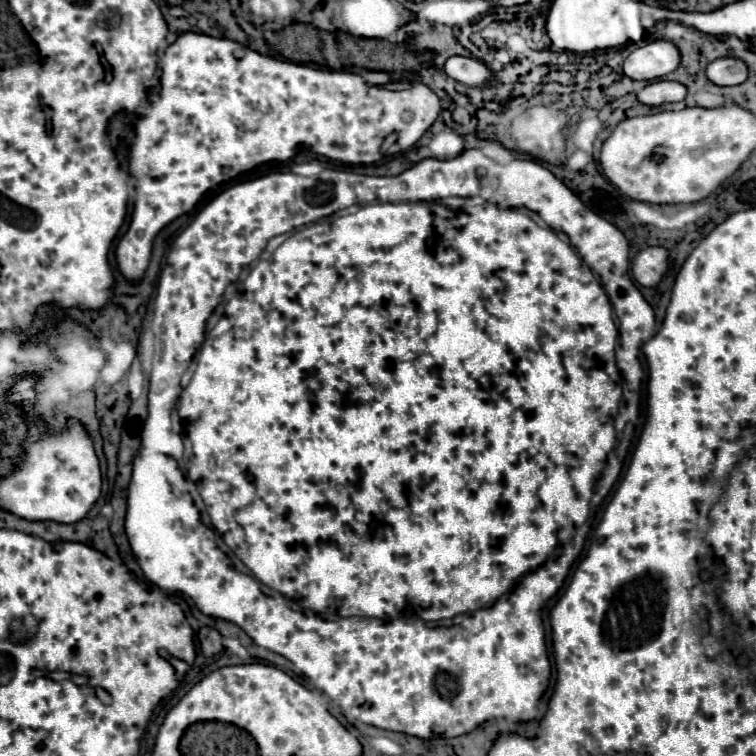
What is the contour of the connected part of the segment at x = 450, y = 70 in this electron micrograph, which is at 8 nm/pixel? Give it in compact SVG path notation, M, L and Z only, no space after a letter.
M451 56L443 66L445 74L453 80L459 80L469 86L481 86L491 80L491 72L475 58L463 58L463 56Z

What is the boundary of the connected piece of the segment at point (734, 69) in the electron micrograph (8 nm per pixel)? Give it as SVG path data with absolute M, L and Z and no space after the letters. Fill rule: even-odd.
M717 58L707 66L707 78L717 86L735 86L745 82L749 76L749 68L741 58Z

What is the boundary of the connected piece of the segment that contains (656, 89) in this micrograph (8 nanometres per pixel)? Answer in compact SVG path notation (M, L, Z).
M659 80L659 82L645 86L637 94L637 98L639 98L639 102L649 104L649 106L661 106L665 102L681 102L685 98L685 94L687 94L687 88L683 84Z

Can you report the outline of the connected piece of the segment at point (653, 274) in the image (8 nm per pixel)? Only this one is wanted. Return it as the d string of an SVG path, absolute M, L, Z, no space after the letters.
M651 246L641 250L633 260L633 278L641 286L657 286L669 266L669 252L663 246Z

